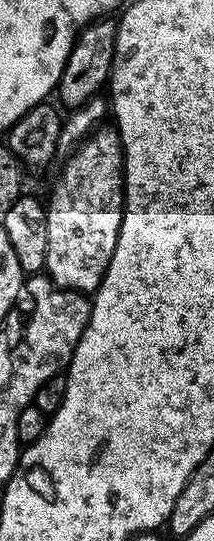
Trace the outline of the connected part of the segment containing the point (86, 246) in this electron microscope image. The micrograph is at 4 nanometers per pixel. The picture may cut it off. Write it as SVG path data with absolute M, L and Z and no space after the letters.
M101 126L65 160L68 161L52 188L52 197L46 200L48 221L44 267L48 279L53 280L57 288L92 294L100 287L110 266L110 258L114 258L124 217L124 147L120 144L120 133L115 127Z

